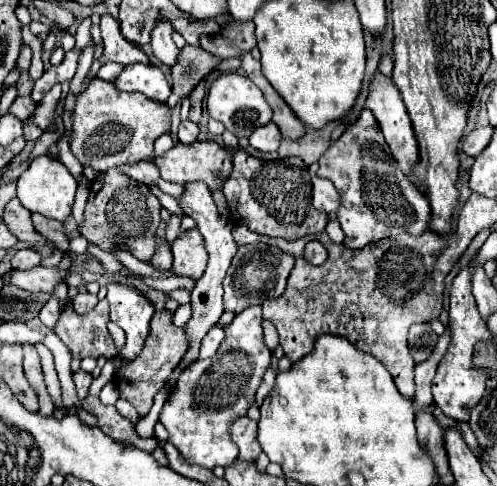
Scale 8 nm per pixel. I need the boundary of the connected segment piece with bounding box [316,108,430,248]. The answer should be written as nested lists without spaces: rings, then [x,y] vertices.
[[[364,108],[358,120],[354,120],[344,130],[344,134],[324,152],[318,164],[320,168],[316,174],[334,182],[342,196],[338,220],[342,218],[340,224],[346,234],[344,244],[348,248],[362,248],[370,242],[398,236],[402,232],[418,236],[428,230],[430,204],[398,168],[376,124],[376,118],[368,108]]]

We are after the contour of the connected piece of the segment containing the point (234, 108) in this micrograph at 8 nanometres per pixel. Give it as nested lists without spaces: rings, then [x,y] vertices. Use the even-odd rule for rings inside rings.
[[[224,72],[212,82],[208,98],[206,98],[206,106],[208,106],[208,114],[214,120],[220,120],[226,126],[226,130],[230,130],[238,138],[242,136],[248,138],[254,128],[264,126],[272,120],[272,108],[264,100],[264,94],[260,92],[260,88],[256,88],[252,80],[236,72]]]

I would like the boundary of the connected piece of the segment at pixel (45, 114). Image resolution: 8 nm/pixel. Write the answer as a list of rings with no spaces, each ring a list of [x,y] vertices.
[[[62,84],[52,86],[52,90],[42,98],[42,102],[38,102],[36,112],[28,118],[28,122],[34,122],[36,126],[40,126],[42,130],[48,128],[48,124],[54,120],[54,106],[58,102],[58,98],[62,96]]]

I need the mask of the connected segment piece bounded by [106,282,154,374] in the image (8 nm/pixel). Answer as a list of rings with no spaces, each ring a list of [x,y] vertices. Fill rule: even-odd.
[[[108,284],[110,320],[126,332],[126,344],[116,358],[116,374],[120,366],[136,358],[148,336],[148,324],[154,314],[154,304],[138,288],[126,284]]]

